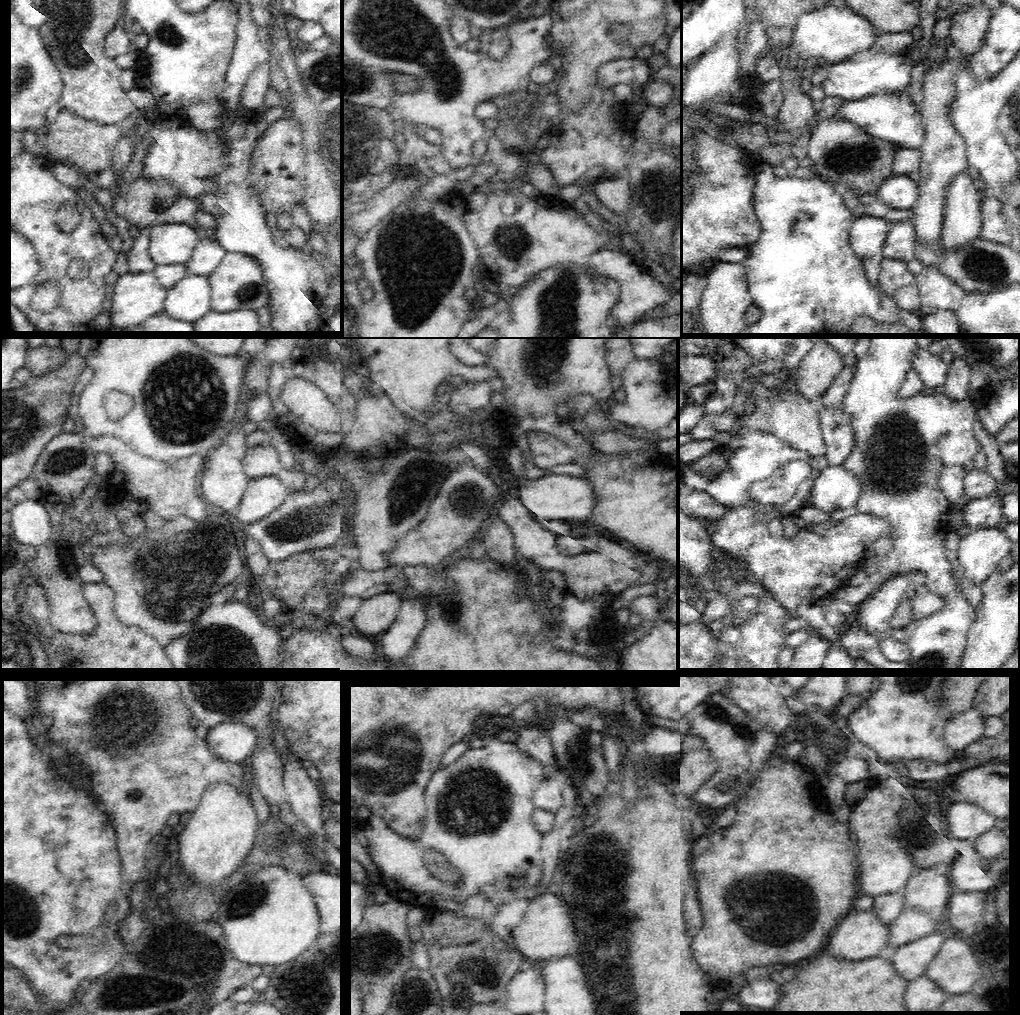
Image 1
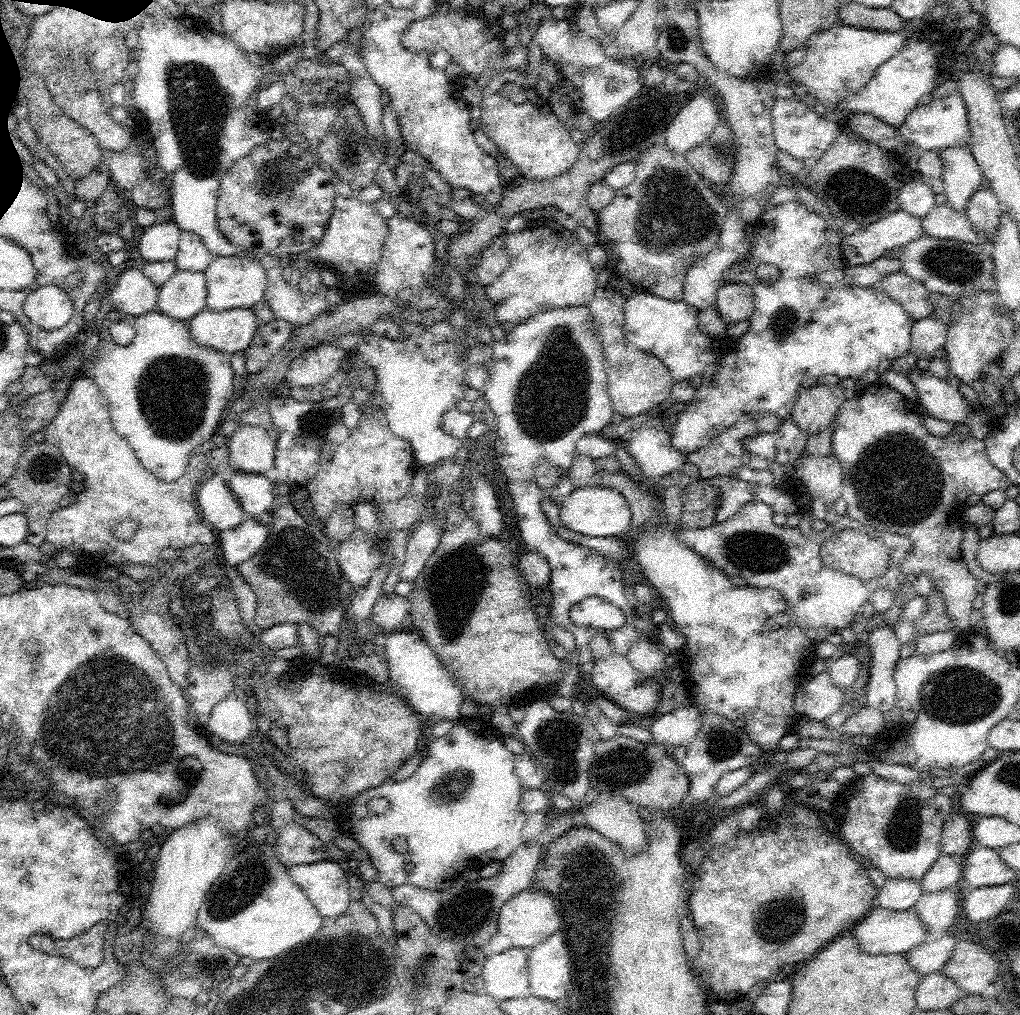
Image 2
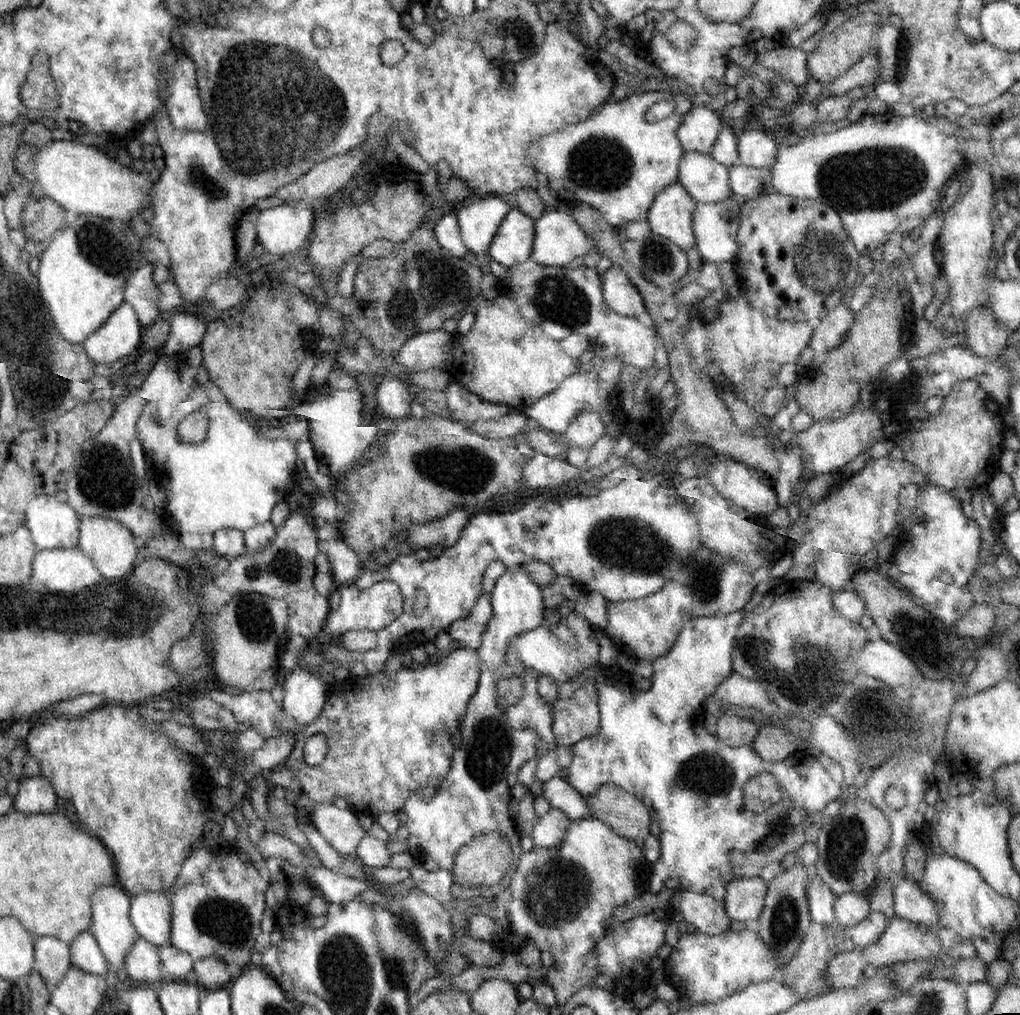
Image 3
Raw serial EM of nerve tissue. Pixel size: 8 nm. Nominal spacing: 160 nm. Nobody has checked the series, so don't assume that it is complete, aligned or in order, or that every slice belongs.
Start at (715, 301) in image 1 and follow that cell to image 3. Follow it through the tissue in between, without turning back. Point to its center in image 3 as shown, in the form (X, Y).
(733, 732)

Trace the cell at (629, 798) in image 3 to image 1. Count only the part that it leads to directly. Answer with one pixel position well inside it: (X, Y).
(814, 375)

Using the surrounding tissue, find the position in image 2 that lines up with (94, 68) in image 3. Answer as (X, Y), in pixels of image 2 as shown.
(57, 897)

